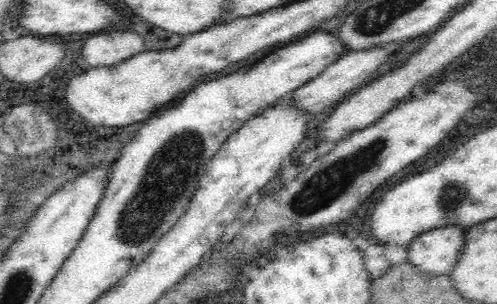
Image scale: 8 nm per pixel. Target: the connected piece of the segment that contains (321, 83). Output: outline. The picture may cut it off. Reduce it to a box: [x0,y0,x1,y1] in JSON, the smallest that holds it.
[289,42,403,113]

